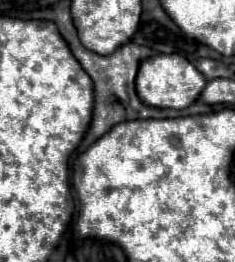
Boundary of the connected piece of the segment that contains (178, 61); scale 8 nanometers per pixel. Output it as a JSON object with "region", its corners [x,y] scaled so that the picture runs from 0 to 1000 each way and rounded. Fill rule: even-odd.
{"region":[[[770,206],[643,214],[600,237],[591,275],[583,275],[583,359],[609,397],[660,405],[660,412],[779,420],[847,374],[872,321],[881,321],[881,305],[864,298],[864,282]]]}

